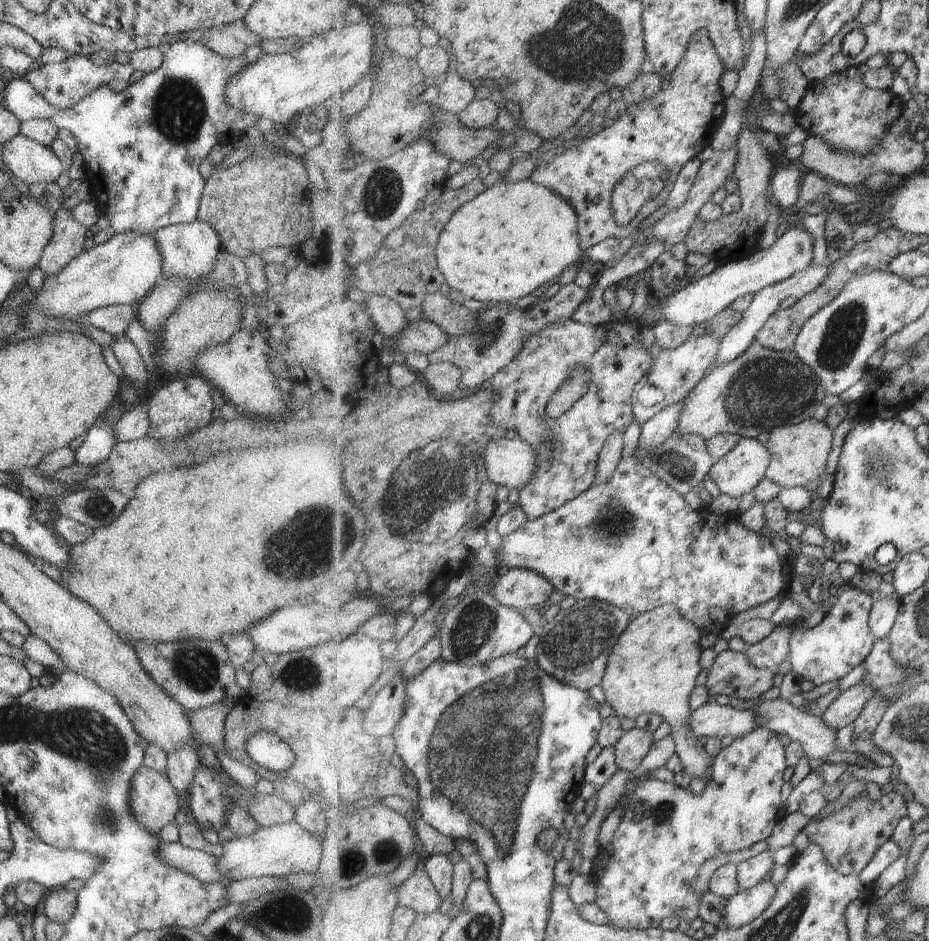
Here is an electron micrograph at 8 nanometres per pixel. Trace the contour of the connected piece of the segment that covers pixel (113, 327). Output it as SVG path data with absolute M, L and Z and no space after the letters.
M109 305L89 311L86 322L92 324L97 330L103 330L113 336L124 333L129 320L136 320L136 315L129 305Z

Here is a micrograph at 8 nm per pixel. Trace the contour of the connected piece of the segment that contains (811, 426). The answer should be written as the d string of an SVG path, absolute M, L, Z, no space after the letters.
M814 417L796 425L776 426L768 433L767 450L773 460L767 469L766 478L780 484L782 488L803 487L822 478L827 470L827 460L833 446L832 428Z

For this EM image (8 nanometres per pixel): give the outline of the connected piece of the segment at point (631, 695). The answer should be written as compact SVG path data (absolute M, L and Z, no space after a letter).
M663 605L635 616L610 654L606 675L600 686L605 700L619 717L636 719L645 713L662 714L671 728L683 770L691 778L710 776L709 783L712 780L713 757L707 752L705 744L699 746L690 727L690 716L693 715L690 698L703 670L703 650L699 646L703 633L683 618L675 605Z

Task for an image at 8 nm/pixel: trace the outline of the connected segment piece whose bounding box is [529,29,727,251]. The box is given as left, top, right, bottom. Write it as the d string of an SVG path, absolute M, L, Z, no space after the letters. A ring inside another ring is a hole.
M705 29L694 32L685 59L679 63L678 69L675 69L669 79L664 79L661 90L654 97L629 105L626 113L616 122L607 122L602 131L583 138L578 147L562 148L561 155L555 156L551 162L547 160L537 164L529 178L550 188L554 193L559 193L575 209L575 212L578 212L578 233L584 251L610 238L621 239L633 236L639 230L639 224L645 218L649 218L653 212L661 209L661 206L667 202L681 168L689 160L697 158L707 146L711 146L711 142L721 128L726 115L726 98L721 89L721 78L723 78L726 69L726 64L718 55L718 49L715 48L708 32ZM647 161L662 162L670 170L670 177L660 192L661 196L653 198L653 200L649 199L649 204L645 204L643 210L638 211L629 226L621 226L617 224L615 216L613 216L611 194L613 194L617 181L621 182L628 170Z

